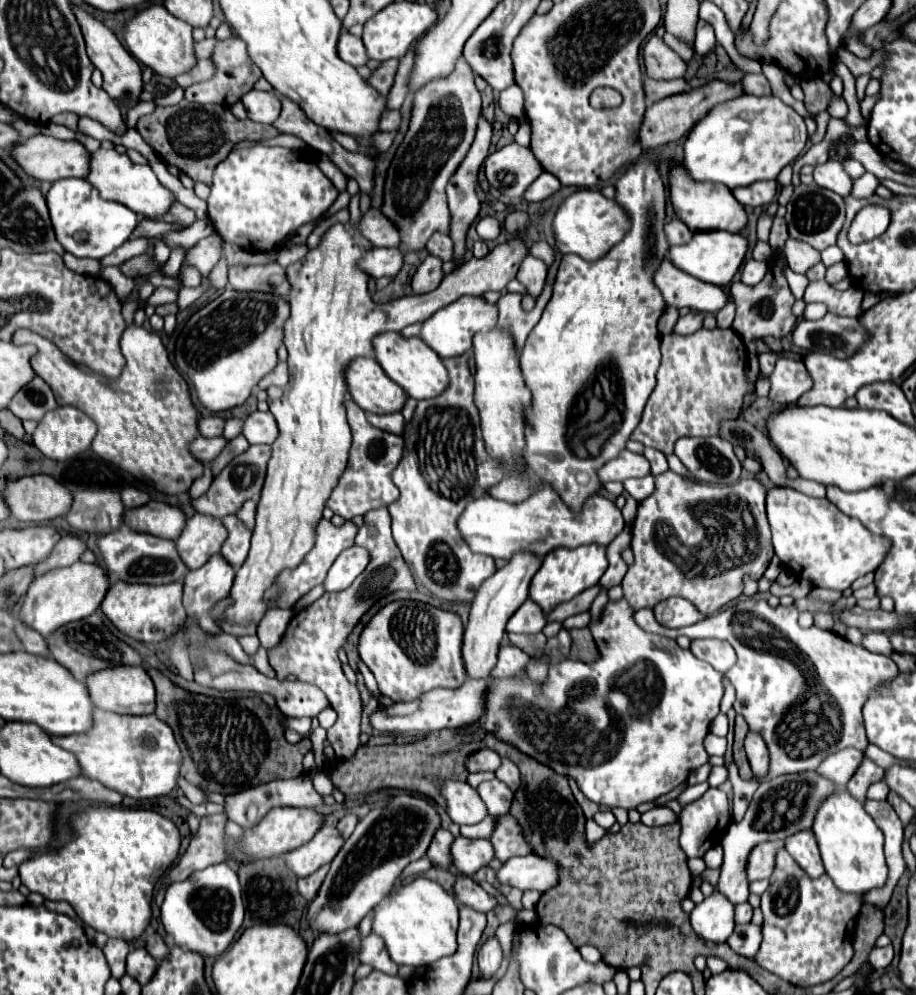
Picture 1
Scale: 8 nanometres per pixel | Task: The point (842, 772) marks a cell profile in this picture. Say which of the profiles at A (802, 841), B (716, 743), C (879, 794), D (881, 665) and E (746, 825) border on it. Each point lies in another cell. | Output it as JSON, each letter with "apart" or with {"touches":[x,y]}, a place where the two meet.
{"A":"apart","B":"apart","C":"apart","D":{"touches":[837,751]},"E":{"touches":[825,777]}}

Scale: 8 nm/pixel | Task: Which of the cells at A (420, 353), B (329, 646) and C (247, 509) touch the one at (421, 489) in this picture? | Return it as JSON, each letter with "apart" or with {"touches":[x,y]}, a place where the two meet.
{"A":{"touches":[445,389]},"B":{"touches":[399,550]},"C":"apart"}

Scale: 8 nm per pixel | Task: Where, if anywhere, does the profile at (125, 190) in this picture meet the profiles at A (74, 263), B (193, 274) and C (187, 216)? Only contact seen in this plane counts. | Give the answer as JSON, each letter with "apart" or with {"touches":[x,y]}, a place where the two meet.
{"A":"apart","B":"apart","C":{"touches":[169,211]}}

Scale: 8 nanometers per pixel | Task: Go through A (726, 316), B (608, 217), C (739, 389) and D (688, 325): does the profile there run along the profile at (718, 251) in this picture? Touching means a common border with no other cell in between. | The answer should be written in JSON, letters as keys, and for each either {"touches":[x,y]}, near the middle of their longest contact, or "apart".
{"A":"apart","B":"apart","C":"apart","D":"apart"}

